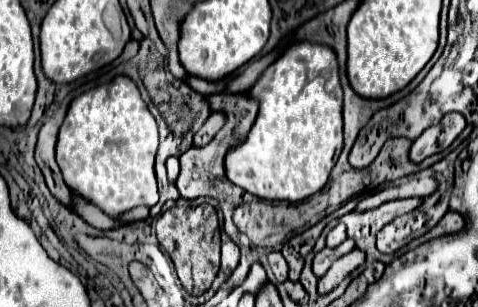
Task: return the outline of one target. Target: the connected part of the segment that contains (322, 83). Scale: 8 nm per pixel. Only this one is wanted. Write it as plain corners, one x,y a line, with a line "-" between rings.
294,43
262,73
262,77
254,83
250,91
252,95
256,95
256,99
260,99
260,111
246,139
238,143
238,147
228,149
224,157
226,177
250,195
256,195
266,201
296,203
322,191
344,147
340,115
342,87
338,81
338,61
334,51
326,45

